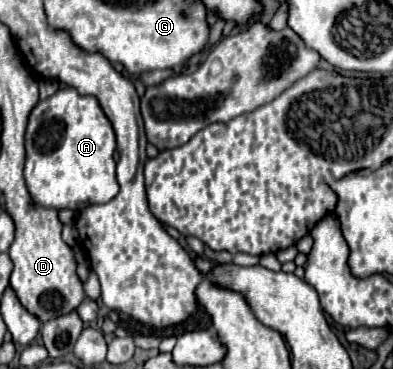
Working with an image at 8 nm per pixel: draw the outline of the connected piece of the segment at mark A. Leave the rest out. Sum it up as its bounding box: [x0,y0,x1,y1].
[24,86,118,212]

